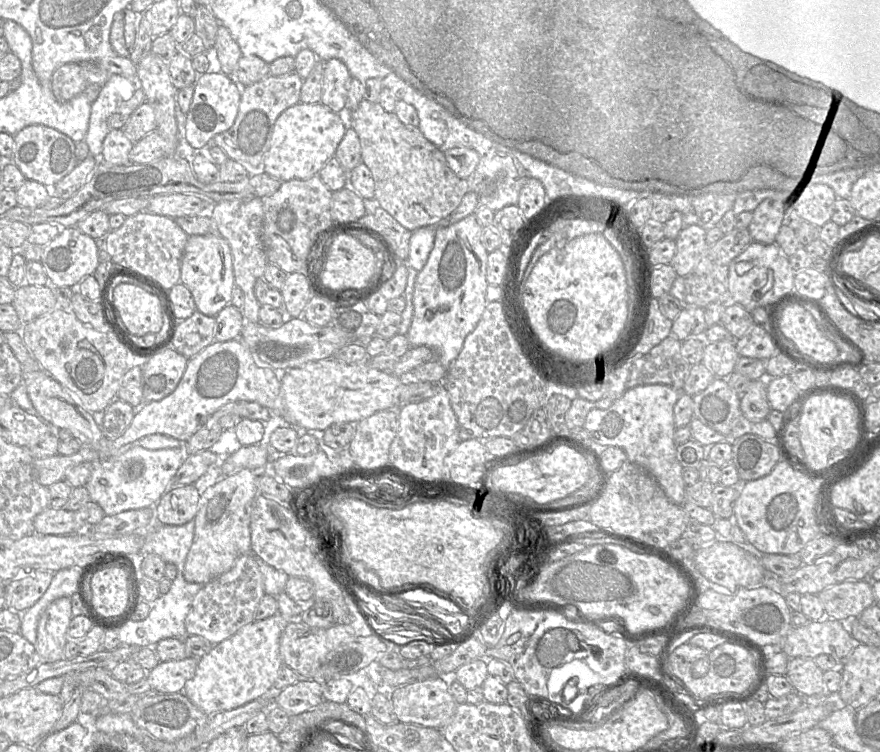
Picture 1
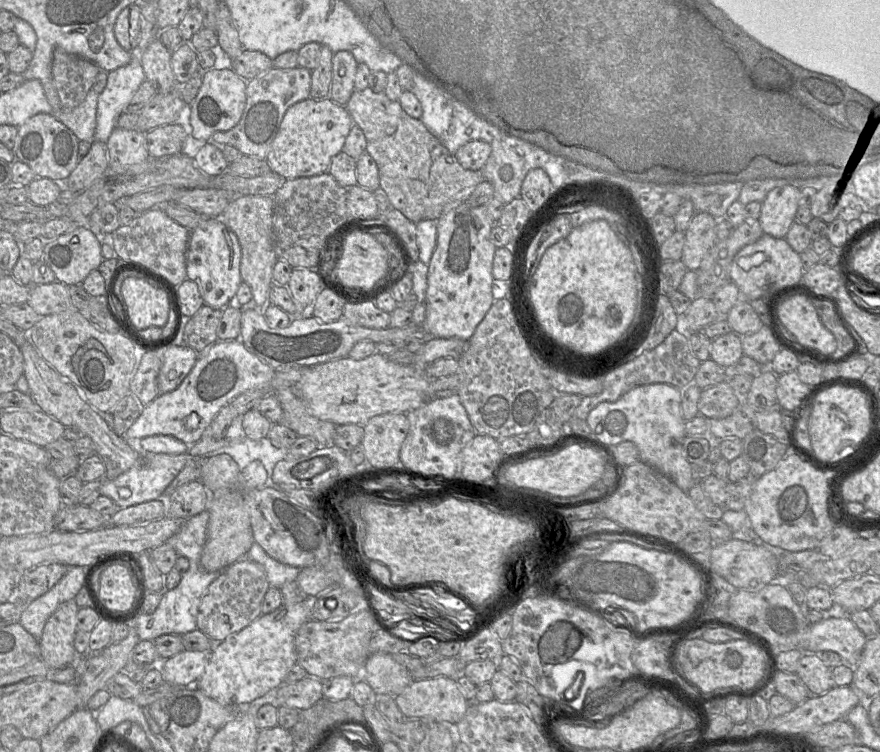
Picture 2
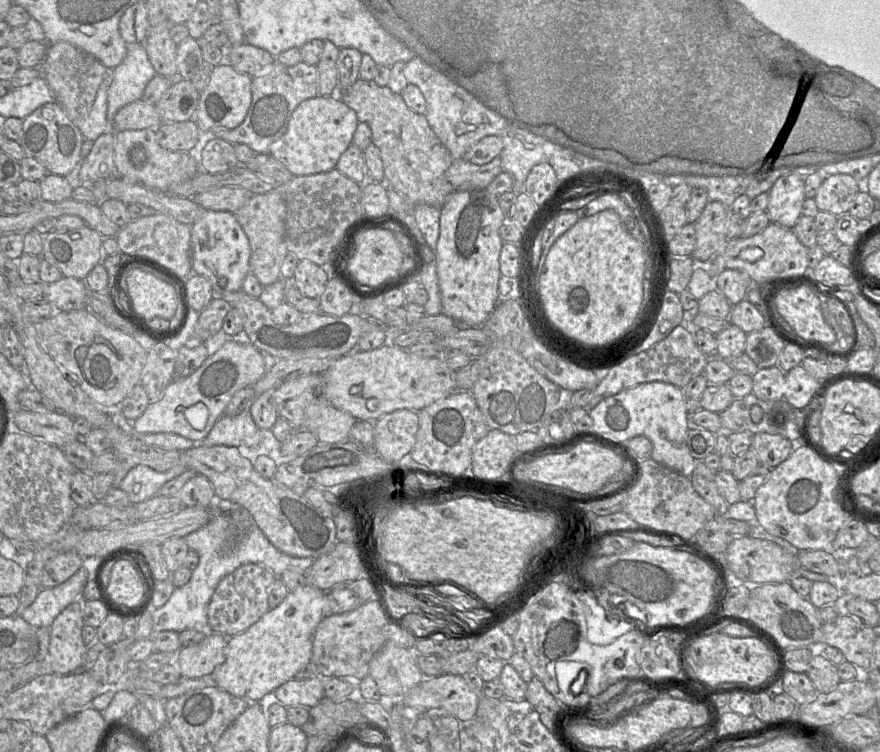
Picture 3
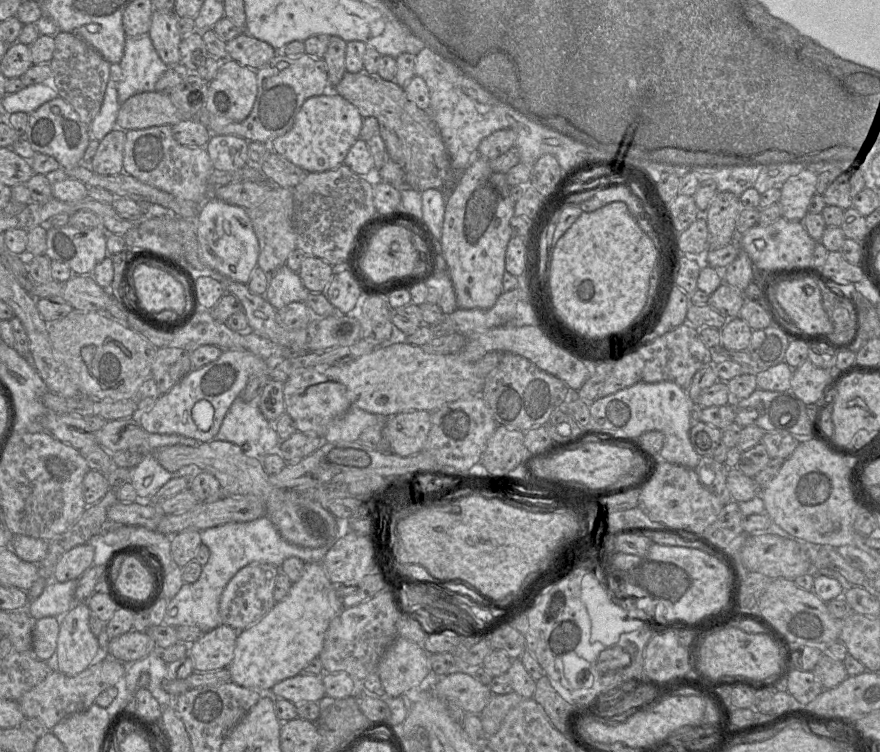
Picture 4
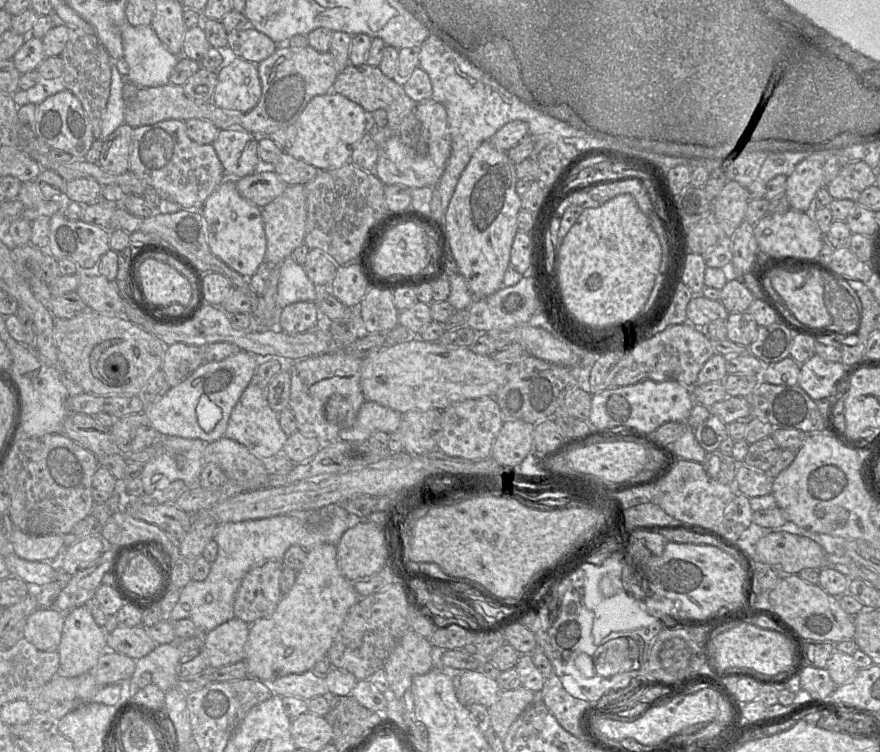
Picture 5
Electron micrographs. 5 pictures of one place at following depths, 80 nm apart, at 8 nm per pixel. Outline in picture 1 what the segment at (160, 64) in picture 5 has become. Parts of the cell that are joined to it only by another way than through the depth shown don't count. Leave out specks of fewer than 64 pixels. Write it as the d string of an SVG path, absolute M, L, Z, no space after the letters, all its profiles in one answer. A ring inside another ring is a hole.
M110 75L102 86L96 100L91 104L89 125L84 141L89 147L89 155L101 157L103 141L110 131L108 118L125 101L129 100L138 86L124 76Z

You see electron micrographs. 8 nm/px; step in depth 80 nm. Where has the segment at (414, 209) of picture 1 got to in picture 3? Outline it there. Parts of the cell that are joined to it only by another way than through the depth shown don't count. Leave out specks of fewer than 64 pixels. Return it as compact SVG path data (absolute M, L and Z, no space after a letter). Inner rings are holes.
M358 79L339 98L355 111L359 122L365 122L369 125L372 132L372 143L380 151L385 184L412 205L423 203L442 207L446 199L456 191L486 189L503 172L500 155L482 165L473 164L465 158L453 158L430 127L426 116L412 111L405 104L402 95L392 92L388 86L378 86L374 80Z

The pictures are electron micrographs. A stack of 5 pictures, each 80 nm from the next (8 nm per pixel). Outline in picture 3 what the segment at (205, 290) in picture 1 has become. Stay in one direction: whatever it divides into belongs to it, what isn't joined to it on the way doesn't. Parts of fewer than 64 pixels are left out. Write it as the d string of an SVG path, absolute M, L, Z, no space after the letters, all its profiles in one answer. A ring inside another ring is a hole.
M203 210L191 225L191 247L192 272L210 281L214 298L241 290L244 279L250 273L251 247L234 213Z

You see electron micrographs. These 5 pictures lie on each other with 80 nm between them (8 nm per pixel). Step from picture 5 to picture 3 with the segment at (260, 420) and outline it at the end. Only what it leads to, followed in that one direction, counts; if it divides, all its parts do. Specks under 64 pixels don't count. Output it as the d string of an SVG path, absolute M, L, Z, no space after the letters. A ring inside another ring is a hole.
M249 411L237 416L223 414L209 434L201 442L195 442L195 446L256 447L261 439L261 431Z

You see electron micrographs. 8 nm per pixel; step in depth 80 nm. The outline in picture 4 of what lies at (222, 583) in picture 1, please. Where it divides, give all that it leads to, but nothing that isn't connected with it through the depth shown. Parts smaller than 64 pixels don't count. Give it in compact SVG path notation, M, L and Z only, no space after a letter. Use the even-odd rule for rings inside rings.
M251 564L240 569L228 582L219 602L221 623L244 630L263 618L275 605L273 591L280 568L272 564Z

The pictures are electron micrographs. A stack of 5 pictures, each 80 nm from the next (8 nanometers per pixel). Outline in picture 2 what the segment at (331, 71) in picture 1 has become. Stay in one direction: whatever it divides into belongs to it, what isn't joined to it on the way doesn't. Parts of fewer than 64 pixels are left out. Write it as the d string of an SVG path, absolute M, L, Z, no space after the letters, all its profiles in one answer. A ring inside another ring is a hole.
M349 51L334 53L329 99L341 106L346 106L354 92L357 66L356 59Z

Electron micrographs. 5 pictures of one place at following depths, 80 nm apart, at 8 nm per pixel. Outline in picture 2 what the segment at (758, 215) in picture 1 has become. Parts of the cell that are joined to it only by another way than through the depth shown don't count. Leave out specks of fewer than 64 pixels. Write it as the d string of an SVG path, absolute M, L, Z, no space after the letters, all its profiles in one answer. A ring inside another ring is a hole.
M793 184L772 188L761 201L758 217L762 232L775 238L784 238L794 222L800 205L800 189Z

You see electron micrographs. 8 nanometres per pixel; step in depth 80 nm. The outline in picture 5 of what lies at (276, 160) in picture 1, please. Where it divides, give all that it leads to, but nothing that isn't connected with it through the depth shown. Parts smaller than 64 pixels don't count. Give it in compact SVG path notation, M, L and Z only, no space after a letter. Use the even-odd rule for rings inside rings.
M331 90L313 97L294 123L268 137L283 153L320 170L331 170L350 161L354 148L367 134L366 121L367 113L360 105Z

